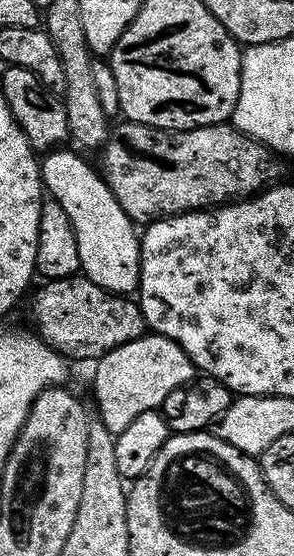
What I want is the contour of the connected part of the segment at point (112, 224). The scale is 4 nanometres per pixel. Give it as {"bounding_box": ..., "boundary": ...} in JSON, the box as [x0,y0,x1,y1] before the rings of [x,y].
{"bounding_box":[41,146,141,293],"boundary":[[[60,146],[42,157],[41,175],[46,195],[56,200],[73,222],[73,234],[77,234],[79,272],[110,292],[134,293],[139,287],[141,236],[137,225],[127,217],[125,210],[121,210],[102,175],[92,165],[91,169],[78,156],[78,151],[75,152],[70,152],[67,146]]]}

